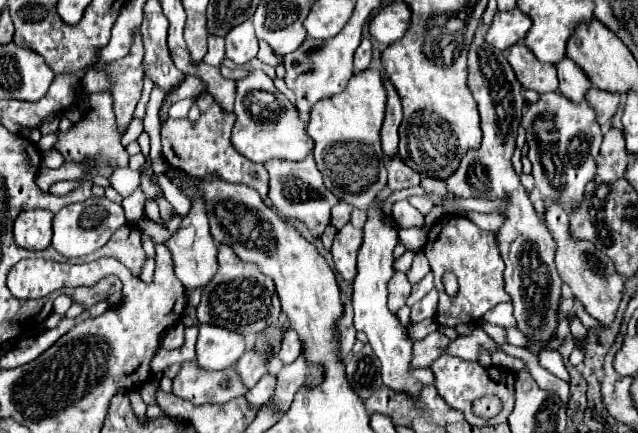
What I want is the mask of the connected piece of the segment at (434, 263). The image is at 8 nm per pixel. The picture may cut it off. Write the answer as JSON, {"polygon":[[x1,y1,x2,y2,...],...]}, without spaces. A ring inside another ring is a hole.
{"polygon":[[446,216,430,228,424,252,430,260,430,268,434,272,434,284,440,292,440,302,438,302,438,312,436,312,438,324,456,326,456,324,476,322,484,316,484,312,492,310,494,306,502,302,512,302,512,298,504,290,504,276,502,276,504,262,500,258,500,252,496,250,494,232,480,230,468,218],[446,272,452,272,458,278,460,290,456,296,448,296,444,292,442,276]]}

